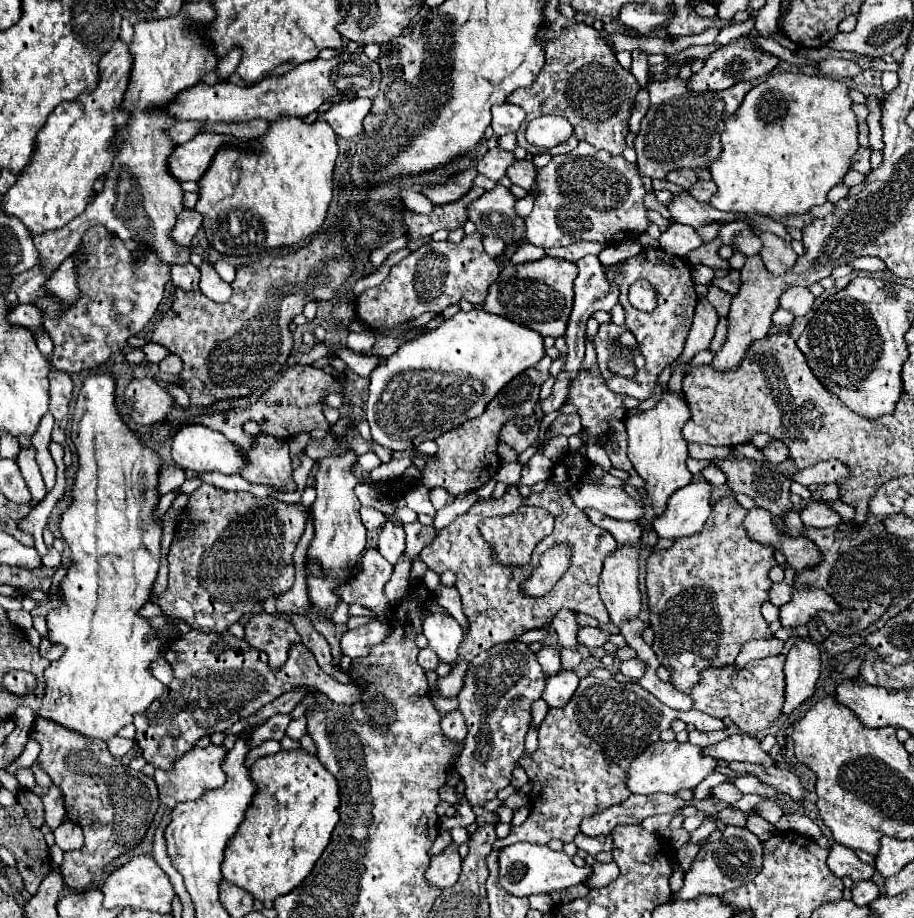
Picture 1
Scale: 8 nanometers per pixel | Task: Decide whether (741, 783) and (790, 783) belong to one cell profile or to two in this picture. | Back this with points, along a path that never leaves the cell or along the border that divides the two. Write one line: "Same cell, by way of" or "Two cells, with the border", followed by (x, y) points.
Two cells, with the border (742, 774), (754, 775), (764, 784), (773, 786), (773, 789), (779, 793)

